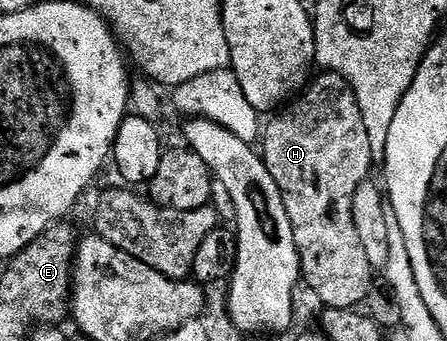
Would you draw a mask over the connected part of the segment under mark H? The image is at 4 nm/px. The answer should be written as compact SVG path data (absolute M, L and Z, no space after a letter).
M325 71L321 73L317 80L315 79L308 84L304 94L294 98L280 113L274 114L270 118L274 118L270 123L268 120L267 126L263 131L263 143L265 139L263 158L267 169L271 173L271 177L275 177L275 185L279 185L279 193L283 197L283 205L287 209L287 217L291 217L291 229L295 233L295 245L297 246L299 261L301 262L301 278L303 282L319 293L319 297L322 298L326 308L347 311L360 308L368 300L369 290L375 278L375 268L371 265L371 261L367 261L367 253L363 250L363 241L359 241L359 229L355 229L355 217L353 216L355 193L359 189L359 185L370 178L369 170L375 166L375 160L371 153L367 129L363 125L363 113L359 113L359 101L355 101L355 93L351 89L351 85L343 76L337 75L333 71Z

